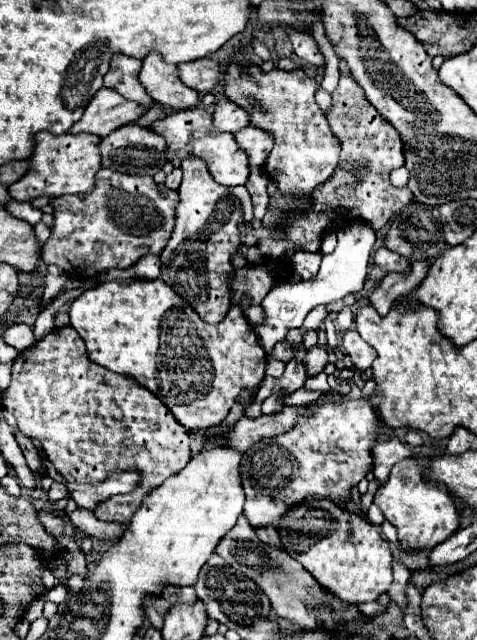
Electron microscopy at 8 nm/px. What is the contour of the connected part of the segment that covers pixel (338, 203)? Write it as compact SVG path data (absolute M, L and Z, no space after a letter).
M339 61L339 87L333 91L333 105L325 113L331 131L341 141L341 157L335 175L311 195L311 207L305 213L287 215L279 225L273 237L291 241L301 251L319 251L321 235L325 229L331 229L337 219L341 225L351 219L363 219L375 231L379 231L401 207L405 207L413 195L407 187L393 187L389 181L389 173L405 163L403 157L403 141L401 135L391 127L391 123L383 121L379 111L367 103L363 89L353 81L349 67Z

